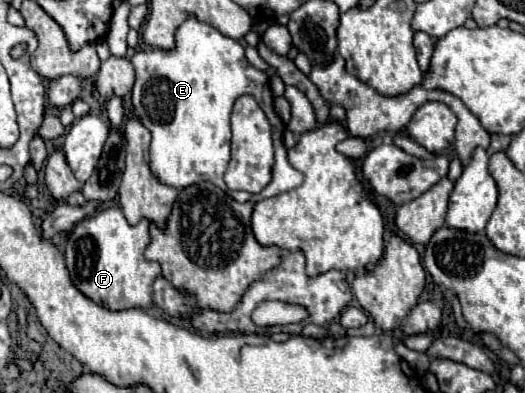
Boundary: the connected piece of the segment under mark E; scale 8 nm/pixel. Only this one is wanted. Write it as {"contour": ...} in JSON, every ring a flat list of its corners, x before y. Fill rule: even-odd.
{"contour":[[188,18,176,32,174,50,138,52,130,58,130,62,136,70,132,90,134,114,152,134,150,170,162,184,182,190,192,184,212,182,240,203,253,199,253,195,246,191,228,192,224,182,230,158,230,108,234,100,244,94,254,96,270,120,276,148,272,180,258,195,255,194,255,202,294,190,302,184,302,174,292,168,286,158,286,148,282,142,286,126,274,112,274,96,268,74,264,76,264,72,250,66,240,42,220,34,204,22,196,22,196,18],[202,132,204,140,198,140]]}

